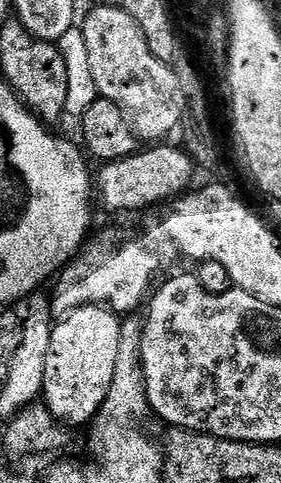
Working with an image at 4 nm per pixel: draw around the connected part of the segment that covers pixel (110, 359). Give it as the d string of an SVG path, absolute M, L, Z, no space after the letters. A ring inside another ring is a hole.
M93 304L79 307L54 325L49 351L45 356L41 396L44 405L58 423L81 426L96 419L110 392L115 374L122 323L122 319L112 310Z

